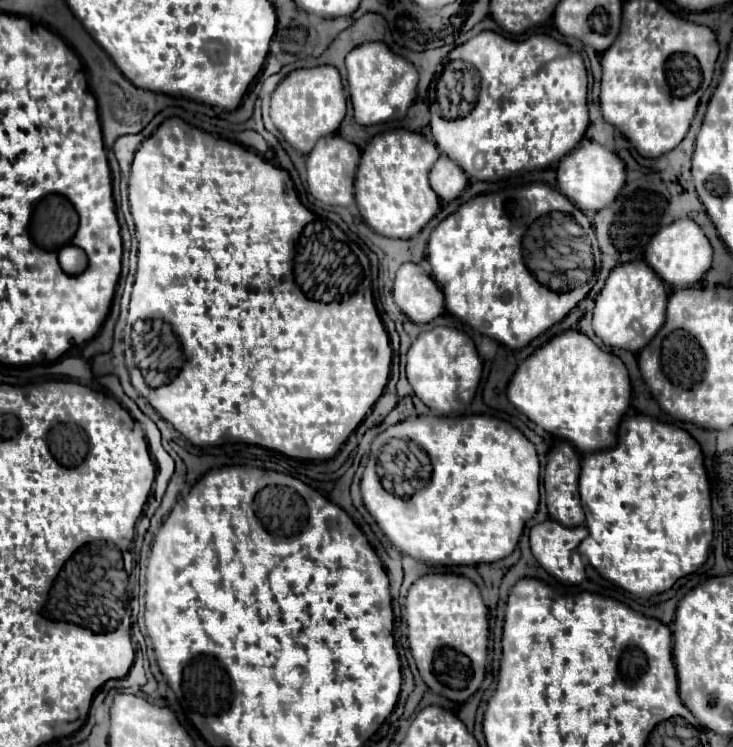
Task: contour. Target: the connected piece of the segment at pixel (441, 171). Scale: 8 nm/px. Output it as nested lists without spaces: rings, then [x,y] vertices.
[[[441,155],[429,173],[429,181],[439,199],[453,201],[463,193],[469,179],[457,163],[447,159],[447,155]]]

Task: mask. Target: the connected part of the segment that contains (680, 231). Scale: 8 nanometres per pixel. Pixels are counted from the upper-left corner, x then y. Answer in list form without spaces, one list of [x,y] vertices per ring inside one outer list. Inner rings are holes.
[[[679,219],[671,225],[665,225],[655,233],[644,251],[647,265],[671,287],[691,287],[695,285],[711,267],[713,249],[701,231],[701,227],[691,219]]]

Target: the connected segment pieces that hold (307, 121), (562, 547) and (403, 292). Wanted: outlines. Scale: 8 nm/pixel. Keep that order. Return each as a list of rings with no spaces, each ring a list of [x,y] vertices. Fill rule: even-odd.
[[[331,65],[291,71],[277,85],[271,97],[271,119],[275,127],[281,131],[283,139],[303,155],[311,153],[319,137],[337,133],[343,117],[345,117],[343,83],[339,71]]]
[[[547,519],[535,527],[531,527],[531,551],[535,555],[535,559],[539,561],[539,565],[553,575],[555,579],[559,579],[565,585],[579,585],[585,579],[585,567],[581,561],[581,555],[577,553],[579,543],[587,537],[587,527],[579,525],[579,527],[565,527],[553,519]]]
[[[405,263],[399,267],[393,297],[413,323],[429,323],[445,309],[443,291],[437,287],[429,271],[417,263]]]

